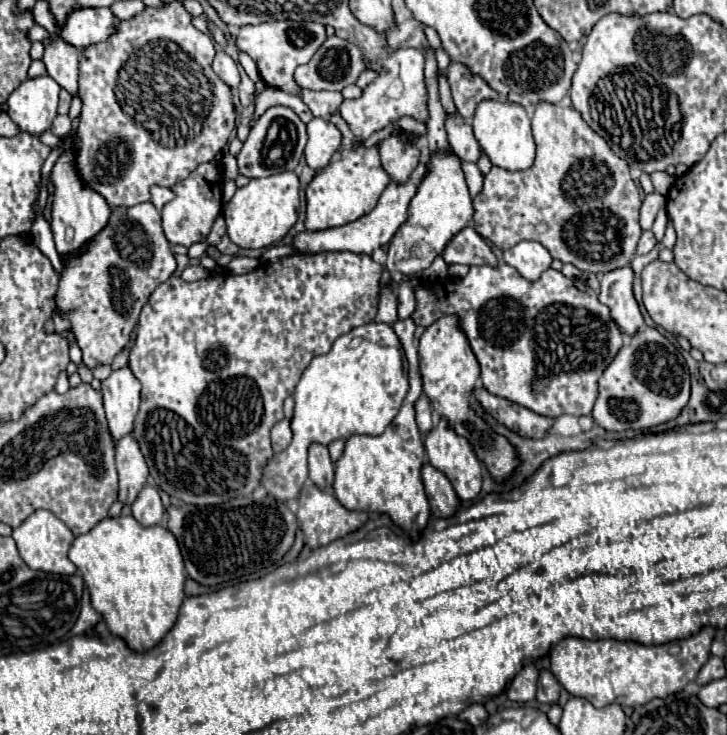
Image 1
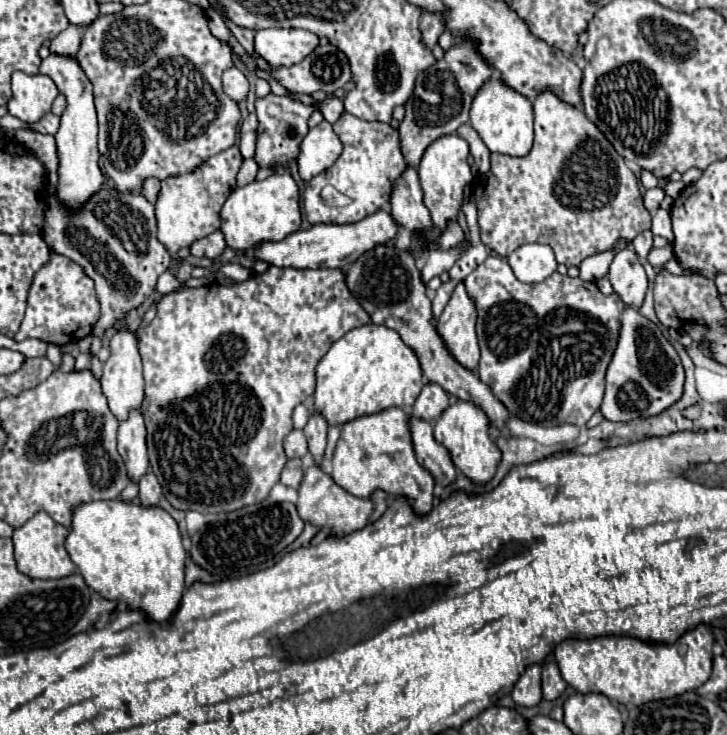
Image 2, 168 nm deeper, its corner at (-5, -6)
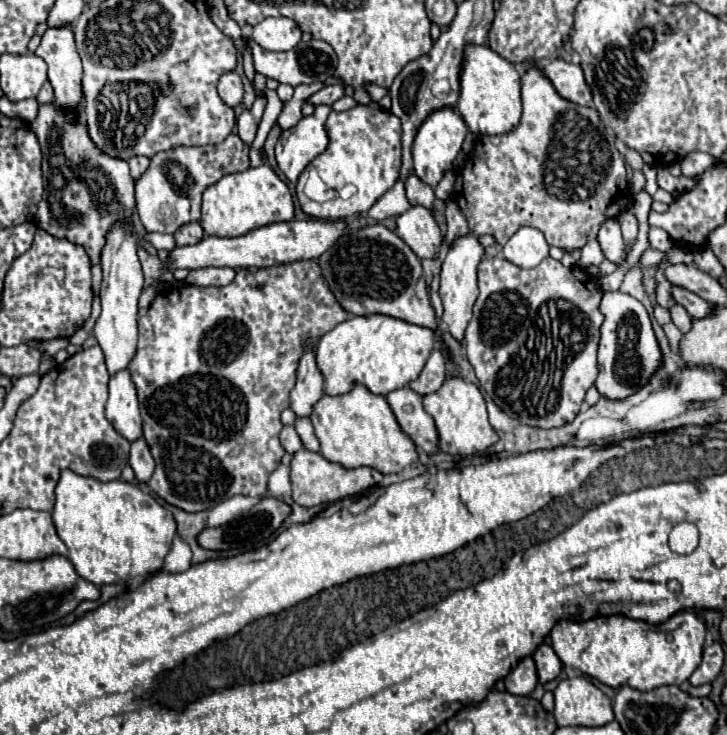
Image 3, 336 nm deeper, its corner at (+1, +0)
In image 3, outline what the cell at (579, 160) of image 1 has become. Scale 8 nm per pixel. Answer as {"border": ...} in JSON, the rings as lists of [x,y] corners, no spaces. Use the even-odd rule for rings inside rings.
{"border":[[[528,69],[524,75],[522,75],[522,105],[524,105],[524,111],[522,111],[522,119],[520,119],[520,125],[512,131],[512,133],[506,133],[504,137],[480,137],[476,141],[476,147],[474,147],[474,153],[470,153],[464,169],[458,173],[456,177],[456,187],[454,187],[454,199],[458,201],[460,209],[464,211],[466,207],[466,219],[470,223],[470,229],[472,233],[476,235],[492,235],[496,239],[496,243],[504,245],[512,233],[516,233],[520,227],[534,227],[538,231],[544,233],[546,241],[550,247],[560,247],[564,253],[576,253],[580,251],[590,239],[596,239],[598,237],[598,231],[600,231],[600,225],[606,221],[606,219],[616,219],[622,211],[626,211],[630,207],[630,201],[632,201],[632,193],[628,189],[628,181],[626,181],[626,163],[622,159],[622,155],[618,153],[616,145],[614,145],[614,135],[602,125],[598,113],[592,109],[592,107],[580,107],[576,103],[570,103],[566,99],[562,99],[554,85],[538,71],[538,69]]]}

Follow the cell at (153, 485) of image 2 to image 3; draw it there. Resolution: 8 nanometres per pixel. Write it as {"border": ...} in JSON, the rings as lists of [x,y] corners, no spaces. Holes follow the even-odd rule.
{"border":[[[138,439],[138,441],[132,443],[128,463],[134,469],[134,475],[136,475],[138,483],[148,483],[150,481],[150,477],[154,473],[154,459],[152,459],[150,449],[148,449],[144,439]]]}

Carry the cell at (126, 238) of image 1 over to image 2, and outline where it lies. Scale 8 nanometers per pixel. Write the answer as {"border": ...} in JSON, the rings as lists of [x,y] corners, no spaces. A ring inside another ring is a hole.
{"border":[[[26,129],[14,131],[14,137],[18,143],[26,145],[46,169],[50,197],[48,197],[46,223],[42,235],[50,249],[76,261],[80,267],[84,267],[86,275],[94,279],[102,315],[92,335],[102,337],[104,329],[112,327],[126,311],[136,309],[142,301],[146,301],[154,293],[158,277],[170,265],[170,253],[156,239],[154,205],[146,201],[146,197],[140,193],[138,195],[122,193],[104,185],[102,191],[94,193],[80,209],[68,209],[60,203],[56,195],[58,153],[56,153],[54,137],[36,131],[26,131]]]}

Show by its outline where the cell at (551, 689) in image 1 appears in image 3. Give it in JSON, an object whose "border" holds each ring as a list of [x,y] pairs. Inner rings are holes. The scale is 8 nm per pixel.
{"border":[[[540,645],[536,649],[536,653],[532,655],[532,659],[536,661],[536,669],[538,669],[538,683],[548,683],[552,679],[556,679],[562,671],[562,663],[558,659],[558,655],[554,653],[554,649],[550,645]]]}

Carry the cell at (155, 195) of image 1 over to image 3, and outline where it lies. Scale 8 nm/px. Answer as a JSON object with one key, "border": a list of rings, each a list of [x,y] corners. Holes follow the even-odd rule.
{"border":[[[132,157],[132,161],[128,161],[128,163],[130,163],[130,173],[132,173],[132,177],[134,177],[134,179],[140,179],[140,177],[146,173],[146,169],[148,169],[150,159],[148,159],[148,157]]]}

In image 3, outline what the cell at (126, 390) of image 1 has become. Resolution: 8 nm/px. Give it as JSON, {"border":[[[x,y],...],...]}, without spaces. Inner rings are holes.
{"border":[[[122,227],[112,229],[106,237],[106,247],[102,253],[102,313],[94,327],[94,337],[98,339],[98,345],[102,347],[102,353],[106,357],[106,369],[110,375],[116,375],[124,369],[128,369],[130,361],[136,355],[136,341],[138,341],[138,297],[142,293],[144,277],[140,269],[140,261],[136,257],[136,235],[124,231]]]}

